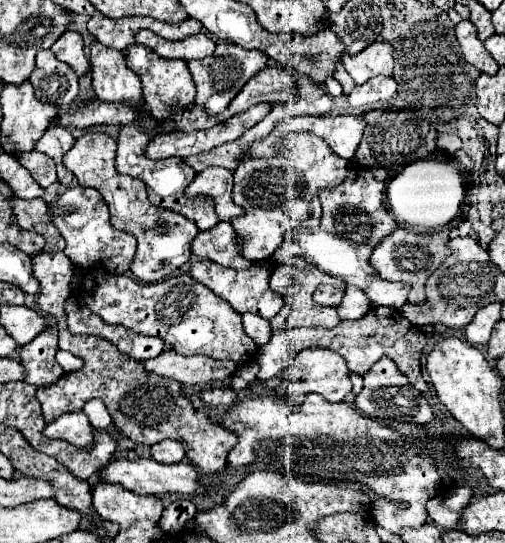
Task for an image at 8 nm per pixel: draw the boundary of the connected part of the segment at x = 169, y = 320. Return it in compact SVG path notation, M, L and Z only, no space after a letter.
M90 274L78 292L86 306L104 322L122 324L138 334L158 336L182 356L204 354L216 360L228 358L236 364L256 360L258 346L244 334L242 316L188 274L156 284L138 282L126 274Z

